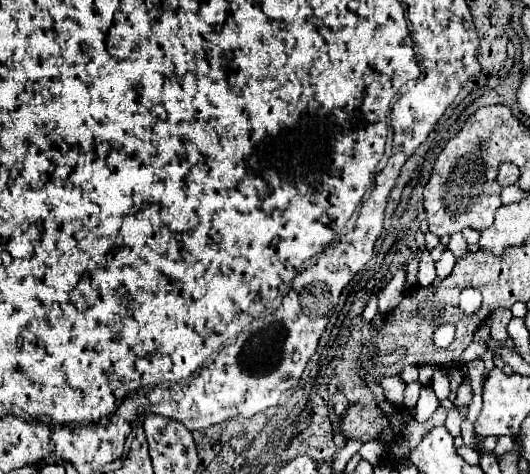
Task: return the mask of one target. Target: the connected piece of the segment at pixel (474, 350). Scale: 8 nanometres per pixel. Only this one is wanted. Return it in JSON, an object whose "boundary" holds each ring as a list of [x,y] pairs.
{"boundary":[[[472,342],[472,344],[464,350],[464,364],[460,366],[460,370],[466,372],[466,364],[472,362],[472,360],[476,360],[476,358],[480,358],[480,354],[482,354],[484,350],[486,350],[484,344],[480,344],[480,342]]]}

